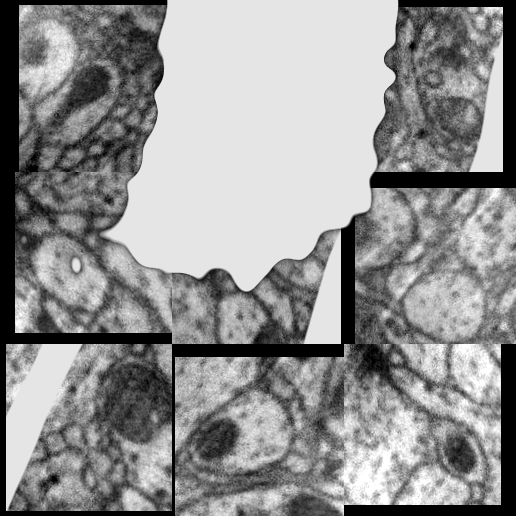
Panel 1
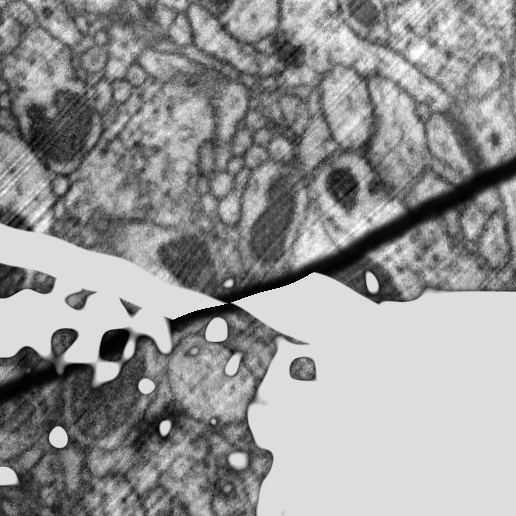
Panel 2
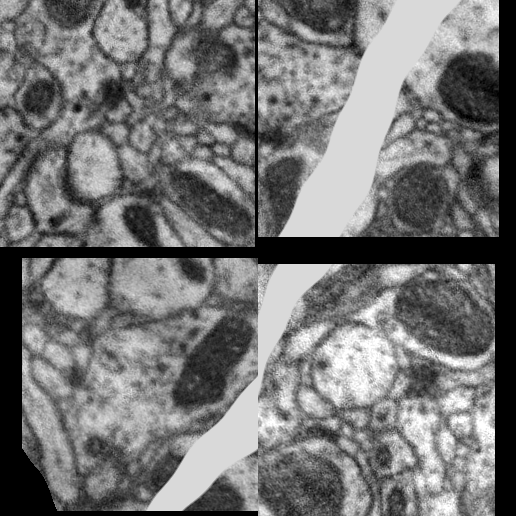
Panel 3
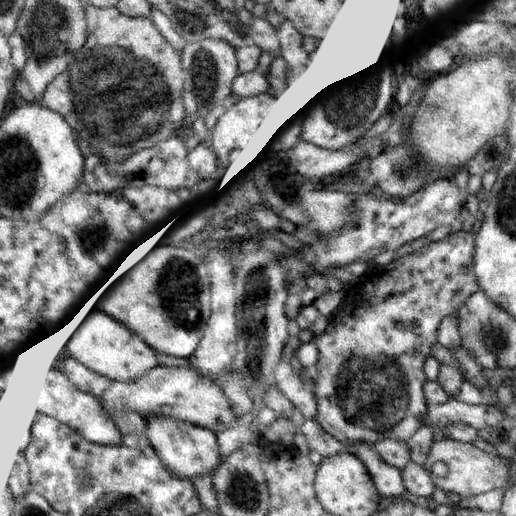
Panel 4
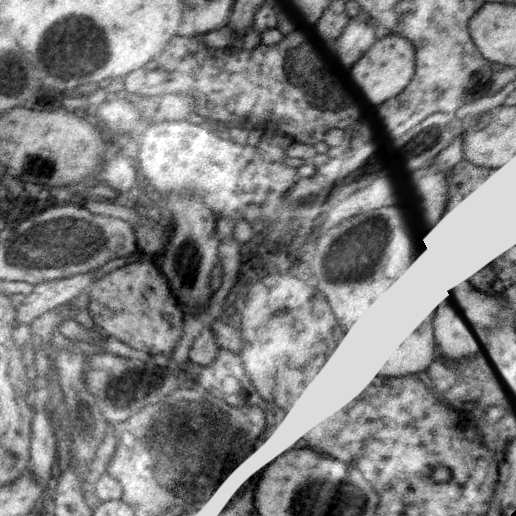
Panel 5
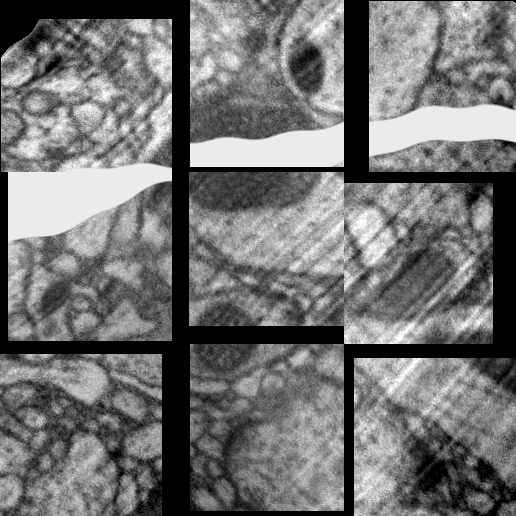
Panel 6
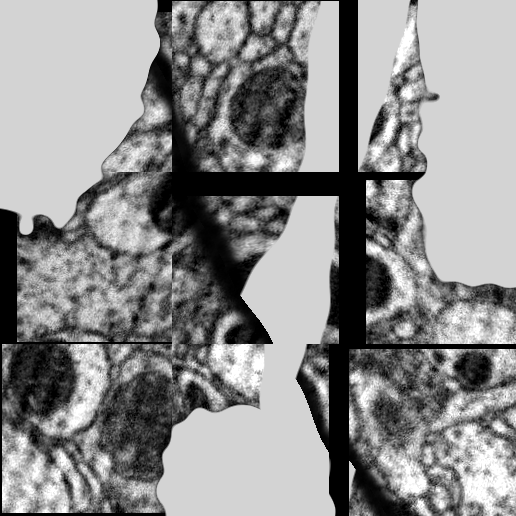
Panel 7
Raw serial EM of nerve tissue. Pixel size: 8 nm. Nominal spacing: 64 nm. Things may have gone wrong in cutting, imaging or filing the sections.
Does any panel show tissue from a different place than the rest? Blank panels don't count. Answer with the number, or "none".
6

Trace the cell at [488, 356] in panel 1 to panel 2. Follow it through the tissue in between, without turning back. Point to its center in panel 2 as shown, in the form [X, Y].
[345, 101]

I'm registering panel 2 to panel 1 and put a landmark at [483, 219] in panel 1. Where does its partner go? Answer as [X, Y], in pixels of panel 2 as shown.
[199, 485]

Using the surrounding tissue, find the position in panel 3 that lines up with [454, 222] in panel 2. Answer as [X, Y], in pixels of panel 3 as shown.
[83, 349]

